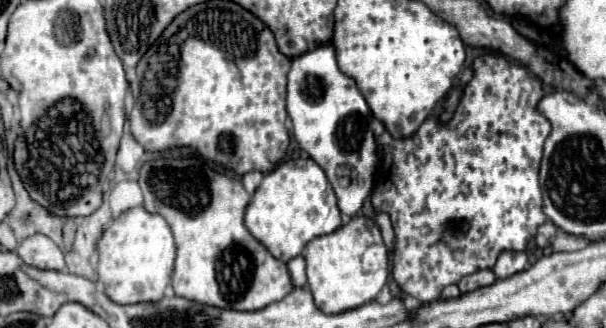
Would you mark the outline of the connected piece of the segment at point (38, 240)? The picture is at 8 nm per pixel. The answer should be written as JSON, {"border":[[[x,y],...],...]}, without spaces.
{"border":[[[33,234],[25,238],[17,254],[21,260],[29,266],[41,268],[41,270],[65,270],[65,260],[63,260],[63,250],[47,236],[43,234]]]}

